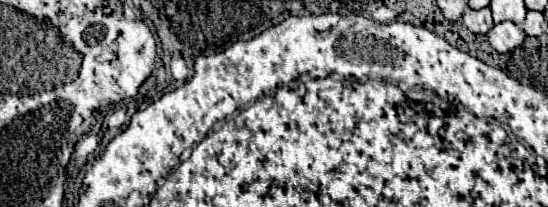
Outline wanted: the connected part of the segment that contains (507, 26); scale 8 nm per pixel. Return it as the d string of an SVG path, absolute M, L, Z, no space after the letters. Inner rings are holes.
M502 21L502 23L494 25L486 37L488 37L488 43L492 45L492 49L496 49L498 53L508 53L508 51L520 47L526 39L524 31L518 29L516 25L512 25L510 21Z

